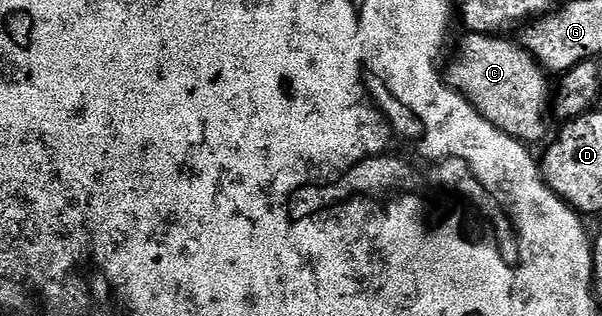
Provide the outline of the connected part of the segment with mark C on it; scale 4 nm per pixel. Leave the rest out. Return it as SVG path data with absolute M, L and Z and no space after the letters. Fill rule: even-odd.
M468 33L464 35L464 38L460 41L460 50L456 53L456 58L452 61L452 66L449 67L448 73L446 69L446 80L453 89L457 89L460 94L472 102L472 106L482 114L483 117L490 123L494 123L494 127L498 127L498 131L502 131L506 135L511 137L517 137L522 142L533 143L532 141L541 141L541 143L547 142L550 137L548 133L548 121L547 117L550 117L550 93L548 97L548 80L550 80L549 74L538 64L532 56L525 51L524 46L517 43L515 40L507 41L507 36L504 35L489 35L487 33Z

